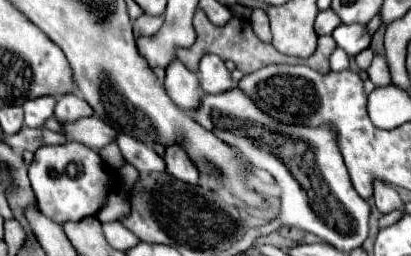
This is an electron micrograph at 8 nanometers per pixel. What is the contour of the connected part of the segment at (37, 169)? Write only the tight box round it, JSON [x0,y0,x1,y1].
[29,142,115,220]

